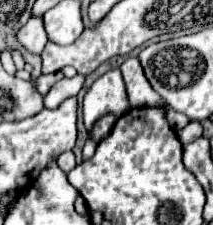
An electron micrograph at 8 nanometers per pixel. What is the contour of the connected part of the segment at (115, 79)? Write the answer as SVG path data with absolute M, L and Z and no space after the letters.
M113 68L99 76L83 98L83 120L86 130L103 114L121 116L129 110L125 84L119 68Z

